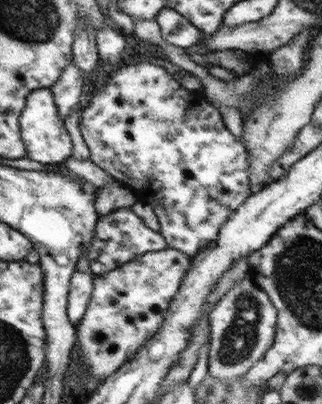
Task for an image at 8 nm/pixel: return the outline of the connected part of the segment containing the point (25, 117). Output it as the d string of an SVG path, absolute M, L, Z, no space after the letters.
M52 88L34 90L28 96L28 105L20 119L24 141L28 146L28 156L33 160L46 165L64 166L65 162L73 156L75 144L73 144L71 132L65 126L56 92Z

